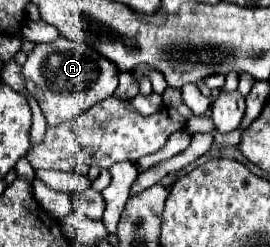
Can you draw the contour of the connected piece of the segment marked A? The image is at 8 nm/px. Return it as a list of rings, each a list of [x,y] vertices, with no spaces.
[[[65,36],[49,44],[37,44],[27,56],[23,76],[27,80],[27,90],[39,102],[49,126],[59,126],[67,120],[73,120],[93,104],[111,98],[119,86],[119,70],[111,60],[105,60],[87,44],[73,42]]]

